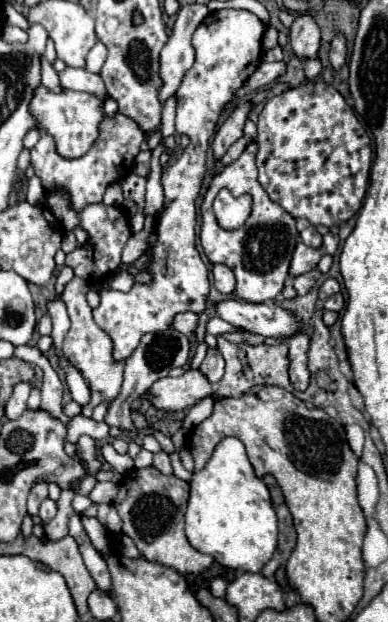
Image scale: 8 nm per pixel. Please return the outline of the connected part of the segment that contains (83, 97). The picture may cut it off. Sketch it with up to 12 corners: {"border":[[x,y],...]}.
{"border":[[86,92],[30,100],[34,126],[62,158],[80,158],[98,138],[104,102]]}

